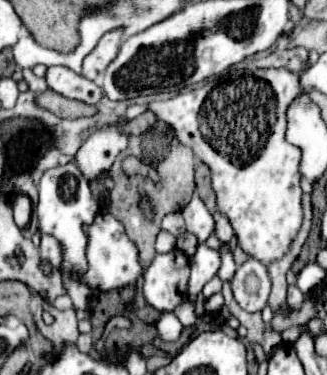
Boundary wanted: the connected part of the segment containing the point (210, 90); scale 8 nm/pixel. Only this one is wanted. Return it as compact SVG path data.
M279 67L279 69L255 69L255 71L251 71L251 73L247 73L247 71L229 71L227 75L223 75L223 77L219 77L219 79L207 81L207 83L205 83L203 87L199 87L199 89L193 89L193 91L187 91L187 93L179 93L179 95L167 99L167 101L153 101L153 103L149 103L149 105L131 105L125 115L127 115L127 119L135 119L135 117L139 117L143 111L147 111L147 109L153 111L159 121L167 123L167 125L175 131L175 137L179 139L181 145L191 147L193 153L195 153L195 157L199 157L205 165L209 165L213 191L215 191L215 195L217 195L217 209L219 209L219 213L223 213L223 215L229 219L229 223L231 223L231 227L233 227L233 233L237 235L239 247L241 247L249 257L257 257L261 263L269 265L269 263L273 263L273 261L279 261L285 253L289 253L291 243L293 243L293 239L297 237L297 233L299 233L299 229L301 229L301 223L303 223L303 207L301 207L301 195L303 195L303 191L301 191L301 171L299 171L301 149L297 149L295 145L289 145L287 139L285 139L285 131L287 131L287 115L285 115L285 113L287 113L287 107L291 105L291 101L295 101L295 99L301 97L303 93L305 93L305 91L303 91L301 85L299 85L299 75L293 73L293 71L289 71L289 69L281 69L281 67Z

